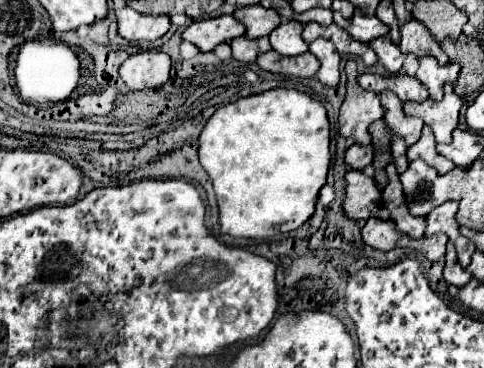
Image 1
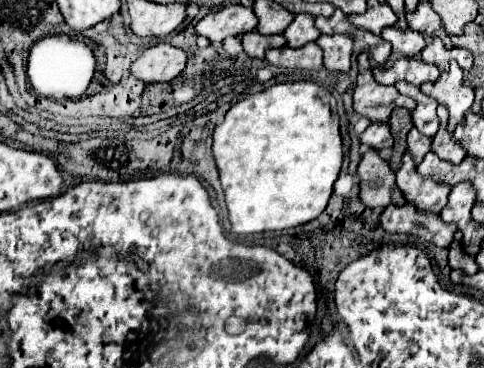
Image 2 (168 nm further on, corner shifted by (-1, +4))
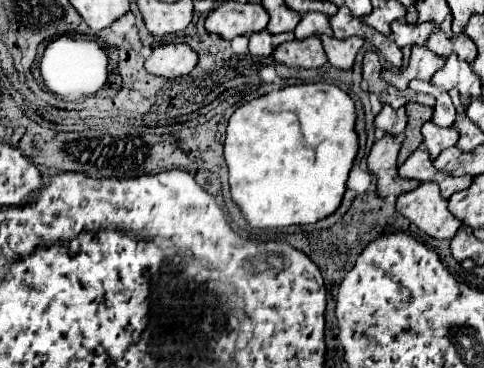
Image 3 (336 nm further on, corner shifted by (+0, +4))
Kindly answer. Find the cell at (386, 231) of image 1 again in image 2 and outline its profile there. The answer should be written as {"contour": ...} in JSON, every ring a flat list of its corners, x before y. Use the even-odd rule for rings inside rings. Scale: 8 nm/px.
{"contour":[[408,202,404,206,390,204,382,212,380,222,386,232,406,232,412,236,420,236,434,242,440,248,448,246,456,232,454,224,442,222,438,214,420,212,414,204,408,204]]}

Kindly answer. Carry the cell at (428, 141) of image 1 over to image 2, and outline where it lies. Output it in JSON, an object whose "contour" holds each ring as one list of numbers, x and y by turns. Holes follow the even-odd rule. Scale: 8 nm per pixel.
{"contour":[[441,105,438,106,437,115,440,120,440,126,438,134,434,136,434,142,432,142,432,152,436,152,442,160,460,164,460,162,466,158,466,152,464,152,464,148,460,148,460,144,456,144,456,142,452,140,452,132,448,132,447,130,447,108]]}

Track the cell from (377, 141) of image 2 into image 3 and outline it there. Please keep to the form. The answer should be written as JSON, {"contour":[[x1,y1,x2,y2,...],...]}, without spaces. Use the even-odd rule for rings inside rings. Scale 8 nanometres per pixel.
{"contour":[[383,106,383,110,375,116,375,130,381,130,395,138,405,130,405,124,407,124,405,108,393,110,391,106]]}

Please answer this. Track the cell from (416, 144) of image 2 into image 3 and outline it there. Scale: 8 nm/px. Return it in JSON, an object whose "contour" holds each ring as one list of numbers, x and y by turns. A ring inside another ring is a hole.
{"contour":[[423,124,421,128,421,134,423,134,423,148,429,152,429,156,435,160,435,156,439,156,441,150,449,148,449,146,455,146,455,140,457,140,457,132,451,128,439,128,435,124]]}

